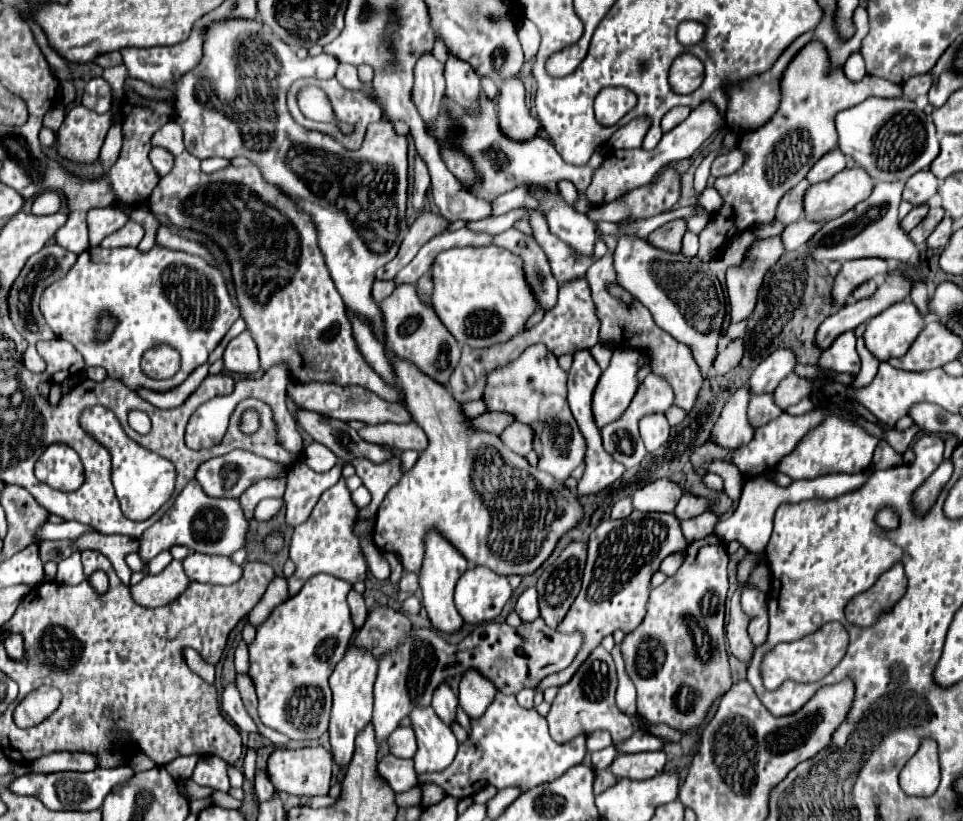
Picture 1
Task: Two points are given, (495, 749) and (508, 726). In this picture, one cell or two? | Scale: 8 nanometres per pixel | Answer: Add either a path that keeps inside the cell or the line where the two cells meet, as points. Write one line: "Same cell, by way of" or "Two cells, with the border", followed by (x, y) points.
Same cell, by way of (508, 739)

